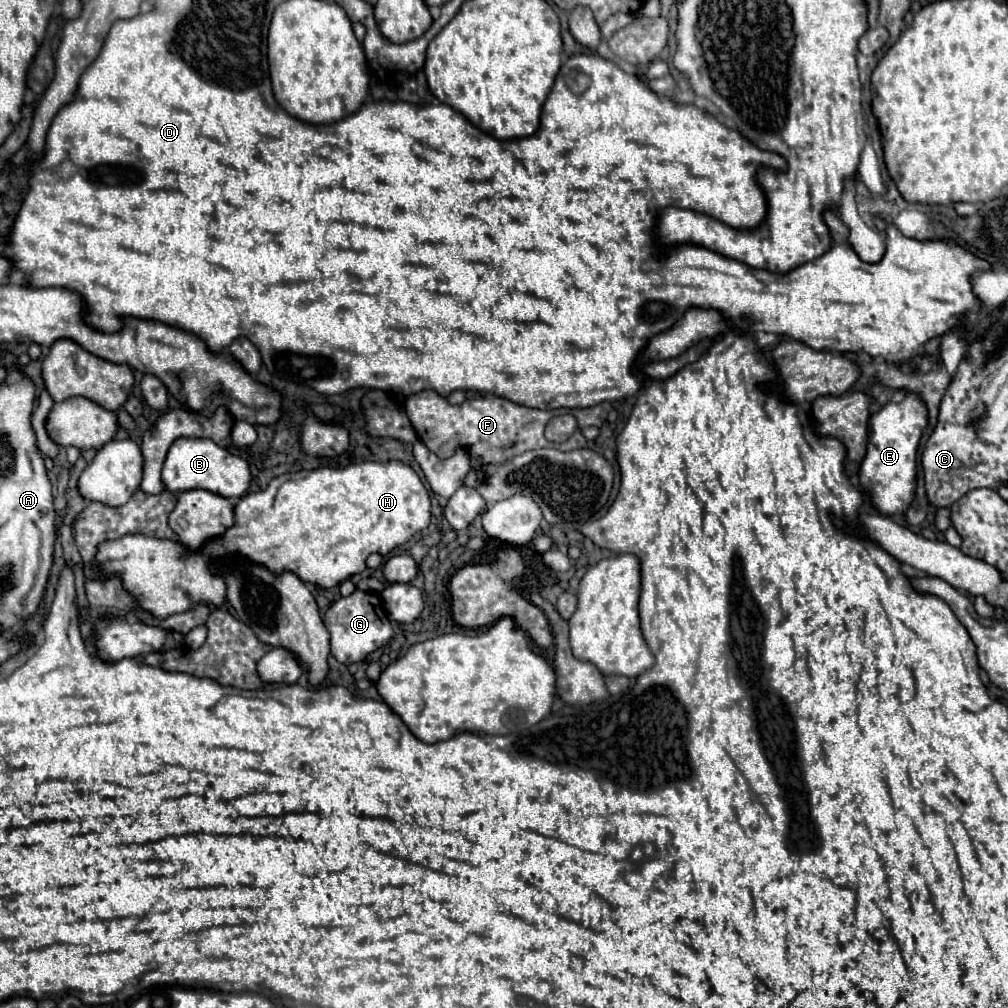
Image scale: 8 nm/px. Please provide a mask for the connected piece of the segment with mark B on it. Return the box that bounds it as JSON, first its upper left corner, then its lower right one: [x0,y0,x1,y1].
[163,439,251,497]

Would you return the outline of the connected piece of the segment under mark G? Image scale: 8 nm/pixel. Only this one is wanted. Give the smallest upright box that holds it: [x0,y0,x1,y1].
[325,589,393,663]

